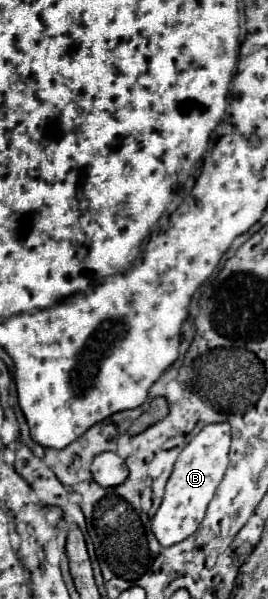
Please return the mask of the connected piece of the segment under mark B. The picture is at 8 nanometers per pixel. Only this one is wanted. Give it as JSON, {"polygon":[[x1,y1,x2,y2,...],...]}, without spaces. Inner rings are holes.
{"polygon":[[210,423,206,425,180,453,174,471,166,485,166,495,160,509,152,519,152,533,160,545,170,547,186,537,190,537,204,519,206,507,212,501,216,487,220,485,224,471,228,467,228,449,230,449,230,423]]}

